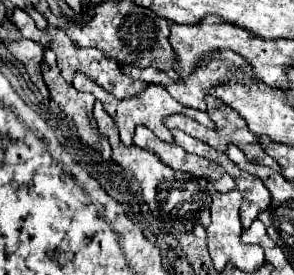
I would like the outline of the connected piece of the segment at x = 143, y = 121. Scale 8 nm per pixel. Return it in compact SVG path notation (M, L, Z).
M74 73L72 83L74 83L74 87L76 87L78 91L88 91L88 93L92 93L96 99L102 101L102 105L104 105L104 109L108 111L108 115L116 121L118 131L120 131L120 139L122 139L124 145L132 145L132 135L134 135L134 127L136 127L136 125L144 125L144 127L148 127L158 139L172 143L174 139L172 139L170 131L168 131L168 127L162 123L162 119L164 119L166 115L172 115L172 113L182 113L182 115L188 115L188 117L196 119L196 121L202 123L204 127L214 127L214 123L210 121L210 117L208 117L204 111L196 111L196 109L192 109L192 107L184 107L184 105L176 103L176 101L172 99L172 95L170 95L162 85L148 85L148 89L144 89L144 93L140 93L140 97L128 97L128 99L120 101L120 99L108 95L104 89L100 89L100 85L96 85L96 81L92 81L88 75Z

